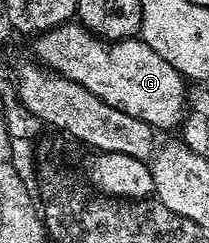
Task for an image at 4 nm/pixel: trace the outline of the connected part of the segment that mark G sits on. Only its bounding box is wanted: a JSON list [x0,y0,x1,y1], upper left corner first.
[34,21,186,132]

